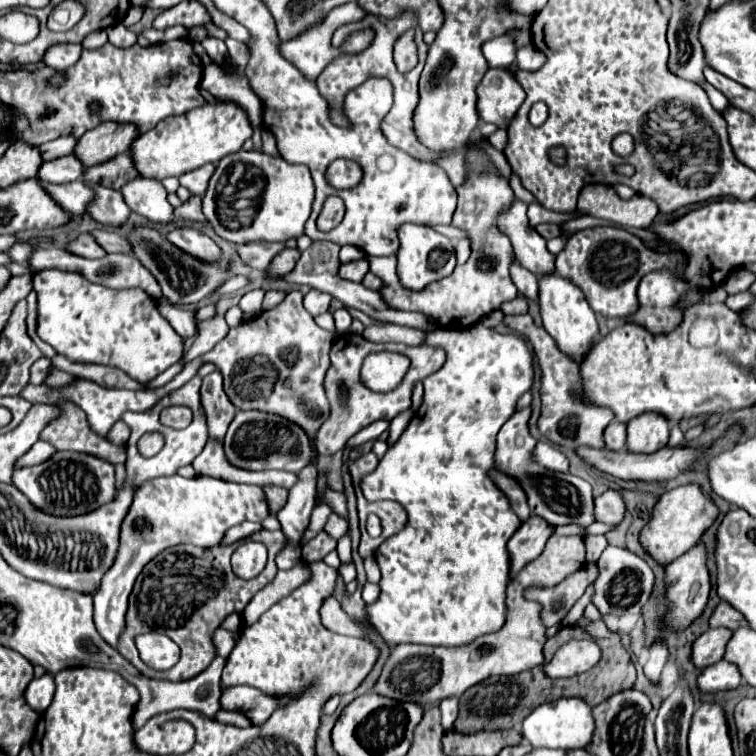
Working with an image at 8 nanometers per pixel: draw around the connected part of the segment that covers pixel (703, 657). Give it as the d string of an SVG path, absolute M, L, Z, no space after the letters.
M709 629L705 631L695 643L693 643L693 653L691 653L691 659L695 663L697 669L703 669L703 667L709 667L713 663L717 663L719 659L723 659L725 655L725 647L731 639L733 631L731 629Z

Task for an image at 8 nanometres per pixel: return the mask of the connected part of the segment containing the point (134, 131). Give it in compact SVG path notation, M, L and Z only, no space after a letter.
M103 123L79 139L75 153L79 153L83 165L91 167L101 161L109 161L123 151L129 151L137 137L139 129L131 123Z

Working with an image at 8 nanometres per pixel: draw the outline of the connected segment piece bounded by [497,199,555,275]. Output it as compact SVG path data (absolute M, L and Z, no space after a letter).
M515 199L507 209L499 213L497 227L509 237L515 249L515 257L525 269L533 271L535 275L545 273L547 269L555 269L555 255L547 251L545 239L539 237L527 219L527 203Z

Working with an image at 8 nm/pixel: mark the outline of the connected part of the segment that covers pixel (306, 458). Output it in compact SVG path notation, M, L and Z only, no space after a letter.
M257 409L251 411L239 411L229 425L229 431L223 441L225 455L227 459L241 467L241 469L251 469L251 471L261 471L261 469L281 469L281 471L291 471L297 473L303 469L313 459L313 447L307 437L307 433L293 421L273 415L273 413L263 413Z

